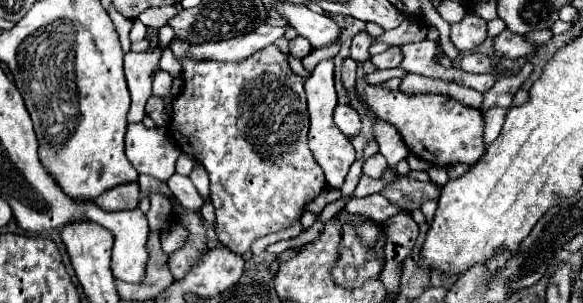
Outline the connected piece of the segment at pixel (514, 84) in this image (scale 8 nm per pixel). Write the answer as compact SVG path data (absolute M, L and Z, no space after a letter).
M526 62L522 66L522 72L510 78L500 78L488 92L484 92L484 100L482 100L482 110L494 108L494 106L502 106L502 108L510 108L512 104L512 96L514 92L520 88L520 84L530 76L532 72L532 62Z

